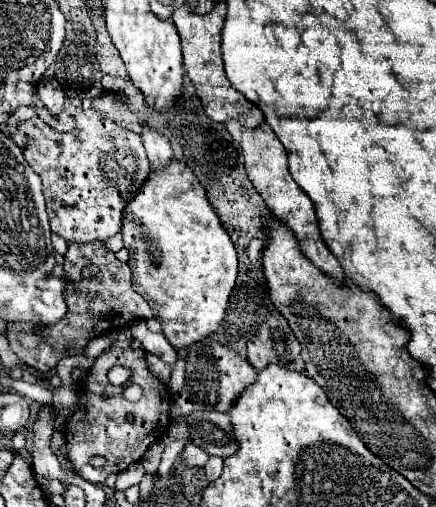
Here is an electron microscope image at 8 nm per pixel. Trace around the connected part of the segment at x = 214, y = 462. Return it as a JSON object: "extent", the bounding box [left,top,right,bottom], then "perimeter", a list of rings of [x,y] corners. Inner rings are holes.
{"extent":[204,456,222,482],"perimeter":[[[210,456],[208,462],[206,462],[206,466],[204,466],[204,472],[206,472],[206,476],[208,476],[210,482],[218,480],[220,474],[222,474],[222,458],[218,458],[218,456]]]}

